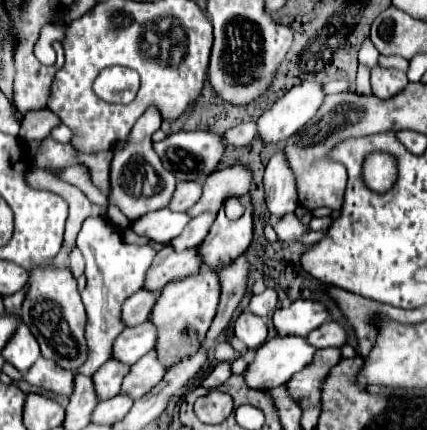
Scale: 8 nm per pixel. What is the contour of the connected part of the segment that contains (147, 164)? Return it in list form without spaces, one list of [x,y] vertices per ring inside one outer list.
[[[151,107],[141,115],[131,131],[131,139],[127,149],[115,153],[111,163],[111,197],[109,201],[115,203],[129,221],[141,219],[149,211],[157,211],[169,205],[177,179],[167,169],[163,169],[157,153],[151,149],[151,135],[161,127],[161,113],[157,107]]]

